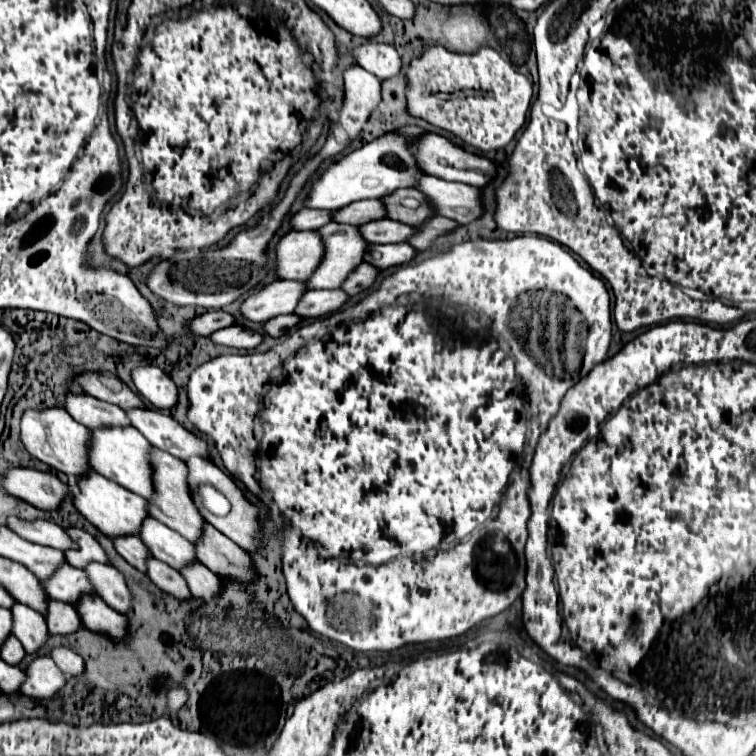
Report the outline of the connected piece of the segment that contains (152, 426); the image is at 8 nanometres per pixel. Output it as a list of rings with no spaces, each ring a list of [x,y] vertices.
[[[148,408],[126,410],[126,416],[130,424],[136,430],[140,430],[140,434],[144,434],[144,438],[152,446],[166,450],[180,460],[188,460],[194,456],[208,458],[208,450],[204,442],[196,438],[192,432],[188,432],[184,426],[180,426],[174,418],[164,416],[158,410],[148,410]]]

